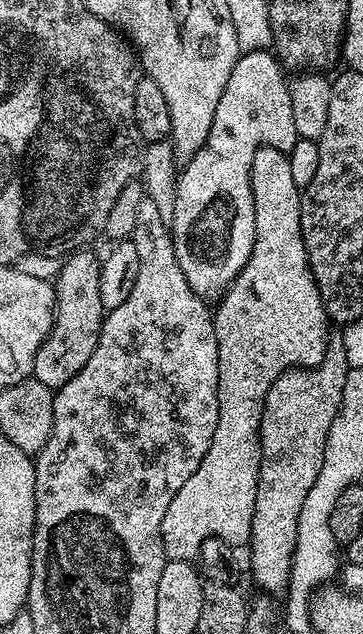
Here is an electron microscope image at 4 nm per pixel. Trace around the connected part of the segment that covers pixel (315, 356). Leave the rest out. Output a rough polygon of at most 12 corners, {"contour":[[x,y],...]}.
{"contour":[[287,153],[253,156],[253,254],[213,312],[217,430],[168,560],[250,541],[269,386],[329,317]]}

